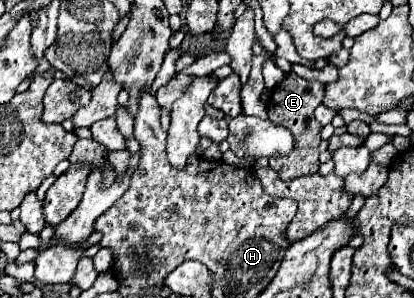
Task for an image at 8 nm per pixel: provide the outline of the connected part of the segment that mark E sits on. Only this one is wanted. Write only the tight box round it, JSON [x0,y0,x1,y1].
[267,71,325,181]

